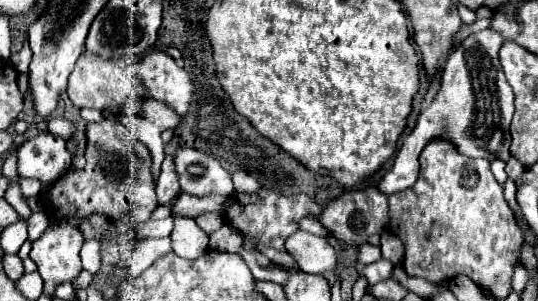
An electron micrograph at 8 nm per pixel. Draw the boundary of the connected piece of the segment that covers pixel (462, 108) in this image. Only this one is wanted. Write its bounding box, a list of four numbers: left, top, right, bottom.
[378,29,514,195]

